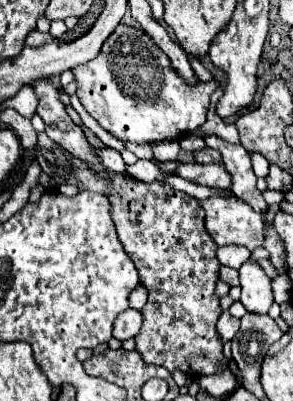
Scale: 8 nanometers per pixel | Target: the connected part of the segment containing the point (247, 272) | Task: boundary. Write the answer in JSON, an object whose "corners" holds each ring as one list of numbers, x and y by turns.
{"corners":[[252,257,238,271,240,271,240,287,242,287,242,297,240,297,242,305,252,313,268,313,270,305,274,303,270,277]]}

